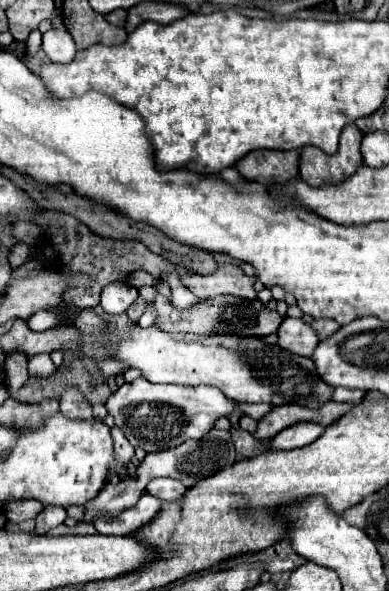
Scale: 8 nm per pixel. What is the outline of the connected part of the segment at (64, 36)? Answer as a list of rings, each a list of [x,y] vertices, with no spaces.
[[[49,30],[43,34],[43,52],[51,62],[67,64],[75,58],[75,44],[67,30]]]

